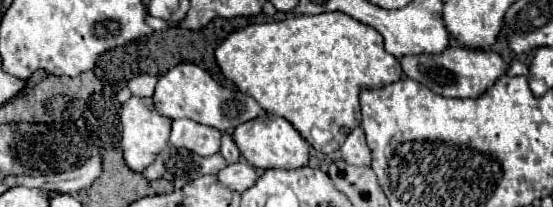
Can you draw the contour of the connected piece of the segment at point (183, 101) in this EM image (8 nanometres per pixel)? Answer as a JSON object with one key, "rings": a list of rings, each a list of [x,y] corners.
{"rings":[[[179,63],[171,67],[165,75],[159,77],[153,93],[153,103],[157,113],[169,119],[193,119],[197,123],[215,127],[219,131],[233,131],[237,125],[255,119],[263,113],[259,103],[249,95],[241,93],[239,89],[219,85],[207,71],[197,67],[195,63]]]}

